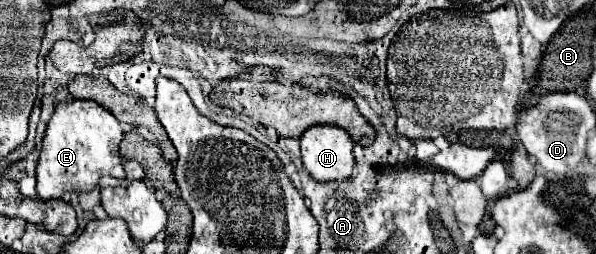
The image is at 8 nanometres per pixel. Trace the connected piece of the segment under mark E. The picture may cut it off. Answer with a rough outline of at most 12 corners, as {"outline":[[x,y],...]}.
{"outline":[[60,102],[36,164],[42,200],[124,178],[122,124]]}

